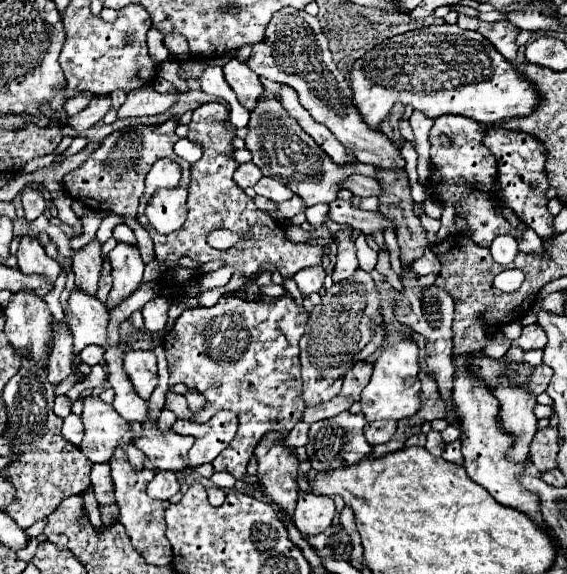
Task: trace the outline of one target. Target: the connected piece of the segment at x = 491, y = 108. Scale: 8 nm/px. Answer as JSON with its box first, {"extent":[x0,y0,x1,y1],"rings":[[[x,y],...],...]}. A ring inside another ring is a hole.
{"extent":[350,23,542,129],"rings":[[[446,23],[386,39],[368,51],[364,59],[356,61],[350,77],[354,105],[358,105],[358,111],[372,129],[378,129],[382,117],[390,113],[396,101],[422,109],[432,119],[454,113],[484,125],[512,117],[528,117],[542,103],[534,83],[528,81],[516,65],[506,61],[486,37]]]}

